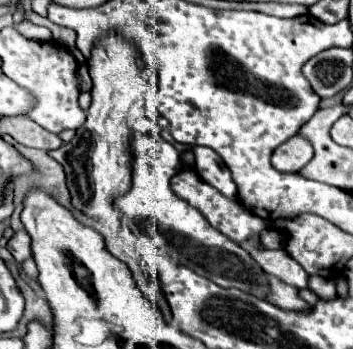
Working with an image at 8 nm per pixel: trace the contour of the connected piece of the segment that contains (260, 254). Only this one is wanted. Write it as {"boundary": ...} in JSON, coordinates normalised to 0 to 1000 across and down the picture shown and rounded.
{"boundary":[[[728,685],[694,691],[683,708],[711,725],[711,736],[745,765],[751,782],[779,788],[785,799],[796,799],[807,811],[824,811],[841,828],[864,828],[870,822],[875,788],[807,719],[756,719],[756,713],[734,719],[728,713]]]}

